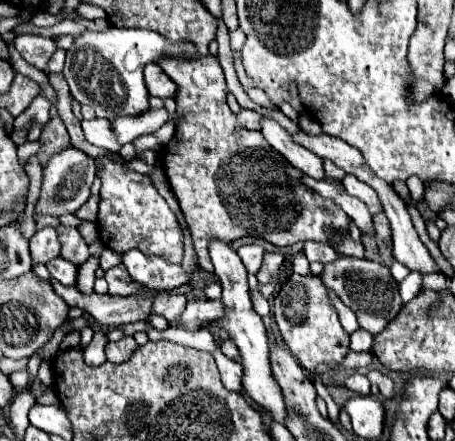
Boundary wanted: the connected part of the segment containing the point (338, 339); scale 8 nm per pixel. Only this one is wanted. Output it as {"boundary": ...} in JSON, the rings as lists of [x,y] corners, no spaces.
{"boundary":[[[292,274],[280,288],[276,302],[274,302],[274,320],[278,324],[278,330],[288,346],[288,350],[302,358],[302,366],[311,372],[313,383],[320,396],[326,403],[329,419],[335,423],[338,420],[340,408],[334,402],[323,384],[321,377],[316,373],[316,367],[322,362],[328,362],[332,368],[338,368],[342,358],[348,354],[350,336],[342,330],[338,322],[336,310],[328,302],[326,286],[320,282],[318,276],[300,276]]]}

